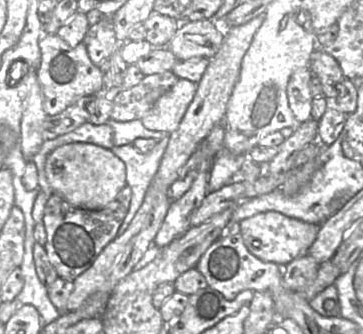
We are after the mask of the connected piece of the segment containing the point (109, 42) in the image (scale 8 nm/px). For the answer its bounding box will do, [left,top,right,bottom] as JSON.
[84,16,117,67]

